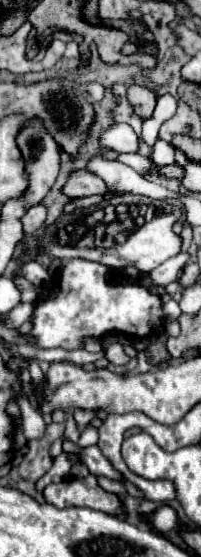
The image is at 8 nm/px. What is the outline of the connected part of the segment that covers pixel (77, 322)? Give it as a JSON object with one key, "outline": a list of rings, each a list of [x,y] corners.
{"outline":[[[66,261],[58,283],[50,289],[50,297],[38,299],[34,307],[32,335],[38,347],[78,349],[88,337],[100,339],[110,331],[128,333],[132,337],[150,337],[162,331],[162,301],[158,295],[134,283],[112,285],[106,281],[106,273],[108,267],[94,261]]]}

